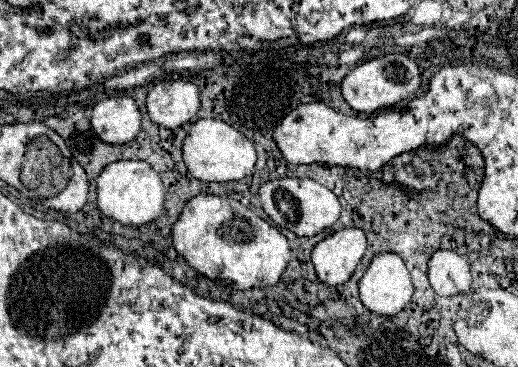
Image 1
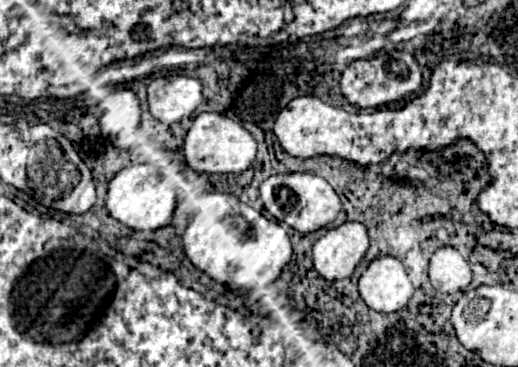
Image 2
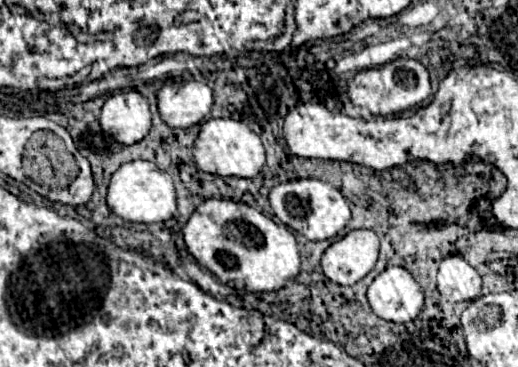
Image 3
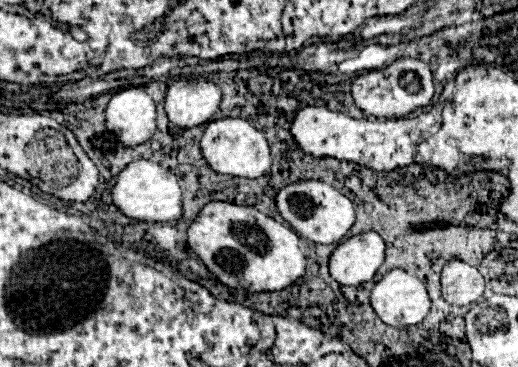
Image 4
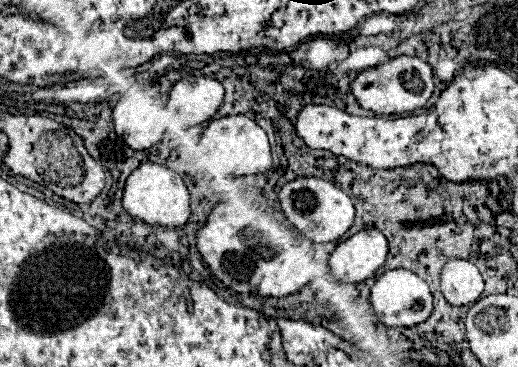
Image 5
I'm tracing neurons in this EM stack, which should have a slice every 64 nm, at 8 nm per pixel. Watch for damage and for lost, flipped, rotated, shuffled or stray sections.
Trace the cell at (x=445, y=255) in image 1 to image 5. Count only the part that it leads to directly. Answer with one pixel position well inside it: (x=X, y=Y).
(x=462, y=282)

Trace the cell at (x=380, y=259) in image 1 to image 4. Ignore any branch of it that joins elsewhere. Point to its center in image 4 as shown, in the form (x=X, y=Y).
(x=400, y=299)

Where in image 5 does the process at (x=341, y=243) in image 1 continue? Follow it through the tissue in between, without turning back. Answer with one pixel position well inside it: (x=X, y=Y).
(x=356, y=258)

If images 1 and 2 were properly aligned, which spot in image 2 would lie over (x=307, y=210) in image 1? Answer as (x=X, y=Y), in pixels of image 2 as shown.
(x=302, y=204)

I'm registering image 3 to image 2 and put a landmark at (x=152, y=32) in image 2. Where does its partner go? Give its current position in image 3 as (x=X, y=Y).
(x=157, y=38)

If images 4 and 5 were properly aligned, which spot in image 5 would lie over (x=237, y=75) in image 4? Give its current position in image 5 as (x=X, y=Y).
(x=234, y=71)

